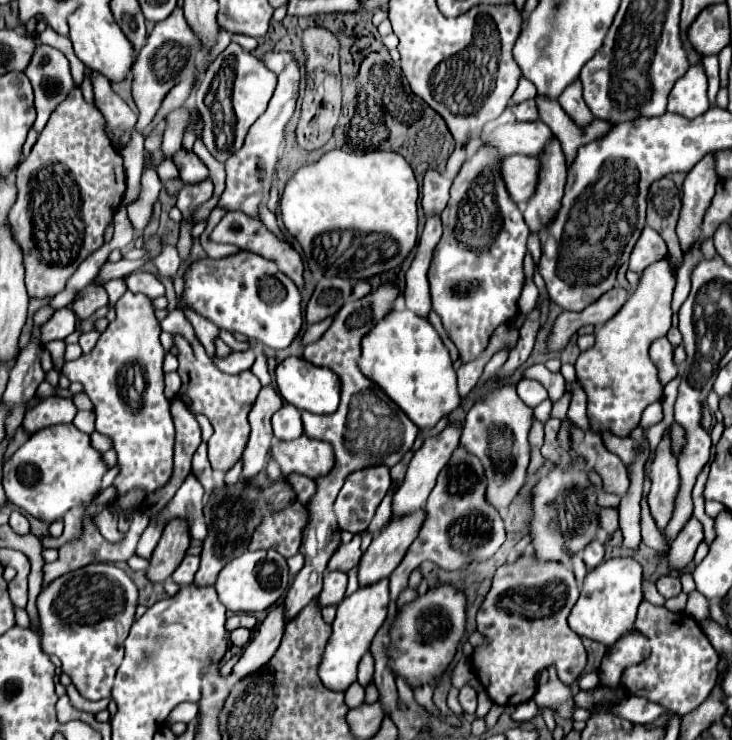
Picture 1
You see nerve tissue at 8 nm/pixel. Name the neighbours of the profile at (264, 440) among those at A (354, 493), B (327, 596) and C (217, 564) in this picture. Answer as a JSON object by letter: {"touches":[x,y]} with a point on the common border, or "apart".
{"A":"apart","B":"apart","C":{"touches":[252,479]}}

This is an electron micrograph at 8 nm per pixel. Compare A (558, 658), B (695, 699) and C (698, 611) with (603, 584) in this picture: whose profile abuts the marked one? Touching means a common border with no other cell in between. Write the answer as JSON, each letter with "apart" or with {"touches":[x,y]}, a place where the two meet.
{"A":{"touches":[570,613]},"B":{"touches":[637,613]},"C":"apart"}

